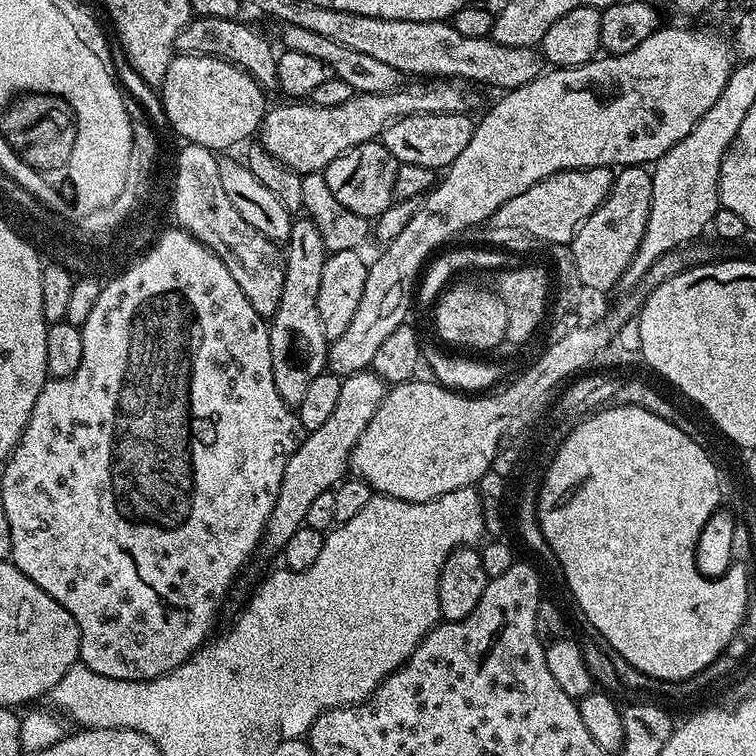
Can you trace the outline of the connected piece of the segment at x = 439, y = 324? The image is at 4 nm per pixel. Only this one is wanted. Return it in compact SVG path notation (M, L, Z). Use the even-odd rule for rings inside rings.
M458 283L445 288L431 309L430 315L436 323L436 332L445 340L445 345L453 344L453 349L473 348L473 353L488 354L484 352L505 343L506 306L493 289L491 292L490 289L479 288L476 284Z

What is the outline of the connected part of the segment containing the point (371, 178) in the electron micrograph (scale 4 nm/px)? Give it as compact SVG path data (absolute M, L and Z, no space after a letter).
M371 140L362 146L354 146L346 150L346 154L338 154L334 162L324 167L323 173L334 198L346 206L346 210L354 210L354 214L375 218L384 213L394 202L394 178L396 177L396 159L386 150L383 142Z

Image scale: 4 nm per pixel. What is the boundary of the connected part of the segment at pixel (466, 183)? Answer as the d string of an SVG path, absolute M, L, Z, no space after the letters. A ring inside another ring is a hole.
M704 28L656 29L646 42L634 46L621 56L611 54L573 68L553 67L541 71L530 82L517 88L507 89L504 96L481 120L475 121L472 137L466 150L448 165L446 175L421 199L420 208L406 222L402 234L379 250L380 258L372 260L366 274L366 286L350 326L337 340L328 346L328 368L343 378L356 372L371 369L374 354L382 341L398 330L408 319L408 311L414 308L414 293L426 265L434 254L439 253L463 228L491 221L492 215L510 198L518 198L522 190L530 190L538 182L566 170L579 168L610 168L619 170L629 166L648 166L660 160L670 146L678 146L694 126L698 118L718 102L722 90L734 67L734 53L727 39Z

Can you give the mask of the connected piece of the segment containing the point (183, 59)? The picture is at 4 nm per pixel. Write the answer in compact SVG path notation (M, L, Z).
M173 55L166 70L162 91L164 116L168 119L169 126L181 136L181 141L189 144L206 146L213 150L232 148L235 144L242 143L247 136L255 137L260 131L260 123L264 121L265 89L261 88L260 83L249 72L243 72L237 64L231 64L229 60L219 60L216 56Z

